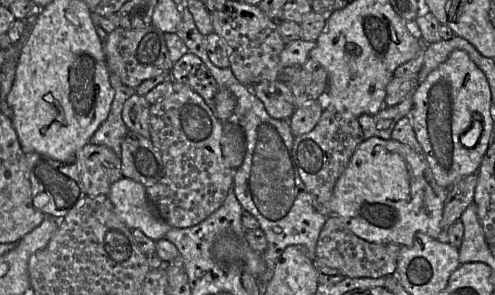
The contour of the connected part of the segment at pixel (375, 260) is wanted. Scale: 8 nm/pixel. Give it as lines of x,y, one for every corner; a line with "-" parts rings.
330,215
319,234
316,259
330,268
337,269
347,278
379,278
396,275
401,246
395,243
373,243
352,233
336,215

